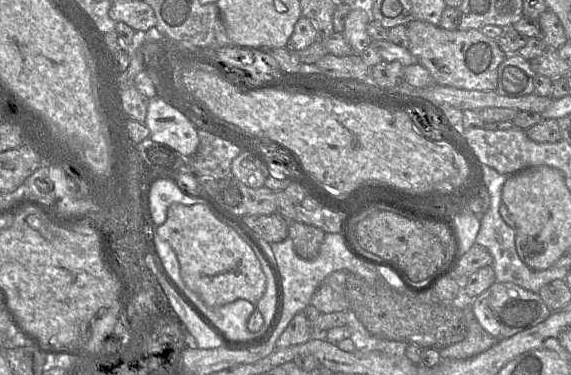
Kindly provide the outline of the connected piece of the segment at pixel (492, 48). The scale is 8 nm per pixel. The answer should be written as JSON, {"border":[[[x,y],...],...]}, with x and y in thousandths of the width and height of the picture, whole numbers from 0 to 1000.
{"border":[[[722,51],[713,75],[715,131],[753,189],[764,221],[823,240],[869,240],[872,179],[890,149],[869,104],[853,99],[839,77],[783,80],[732,51]]]}

